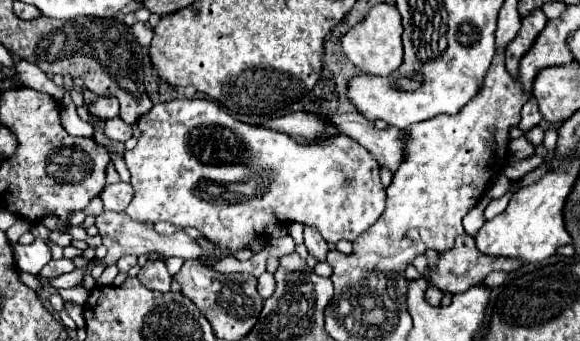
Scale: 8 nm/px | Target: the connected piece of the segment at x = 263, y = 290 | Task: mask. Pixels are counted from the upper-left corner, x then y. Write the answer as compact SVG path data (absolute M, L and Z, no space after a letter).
M263 273L263 275L259 277L257 289L259 289L259 295L261 295L263 299L271 297L273 291L275 291L275 279L273 279L273 275L271 275L271 273Z

